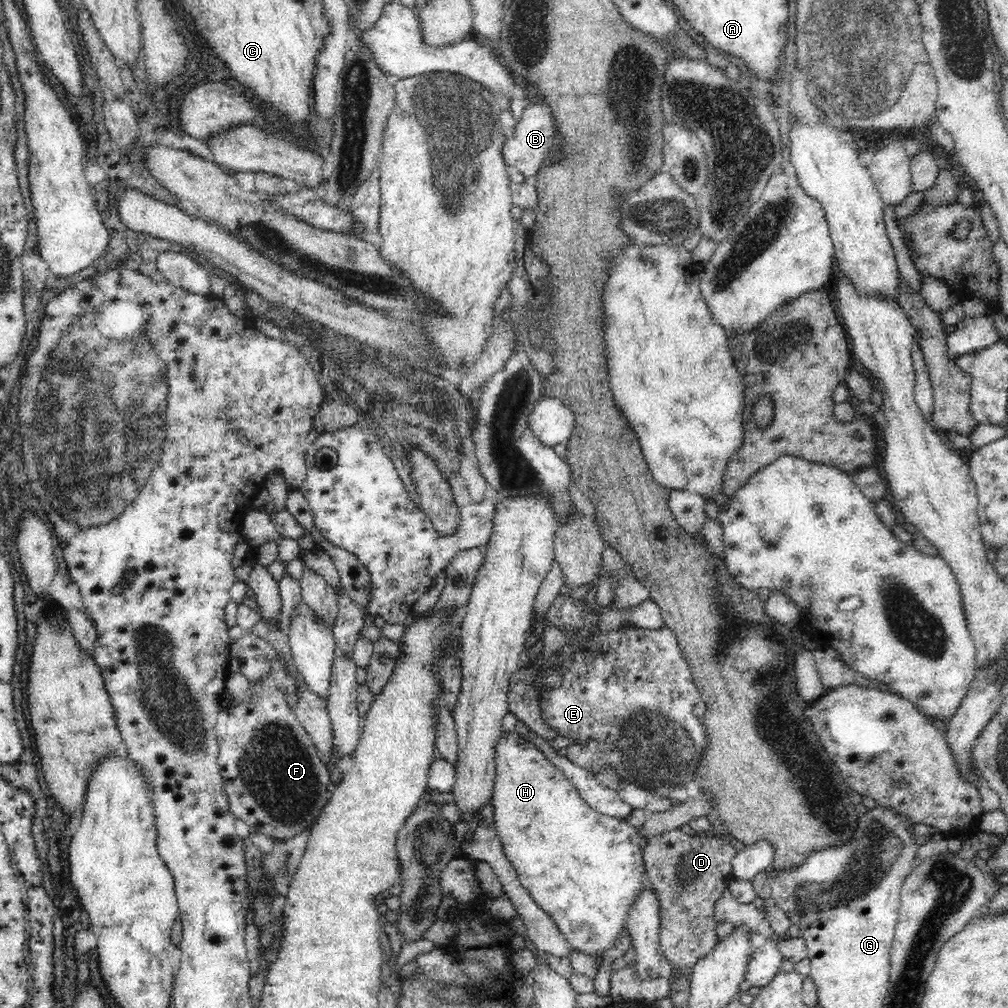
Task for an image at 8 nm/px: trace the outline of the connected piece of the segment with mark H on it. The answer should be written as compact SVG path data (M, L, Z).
M502 731L495 744L495 776L490 807L495 833L505 856L514 864L521 885L558 925L570 947L595 959L617 944L620 933L626 930L628 909L647 884L637 828L626 819L596 812L580 797L572 780L516 731Z

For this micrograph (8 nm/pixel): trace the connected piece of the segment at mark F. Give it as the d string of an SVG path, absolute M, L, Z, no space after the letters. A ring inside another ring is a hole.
M274 658L267 675L251 682L253 695L248 702L234 704L224 713L230 720L216 765L233 818L246 822L250 832L262 832L268 838L286 842L320 820L330 799L324 794L328 794L332 780L310 735L286 704L287 660Z

